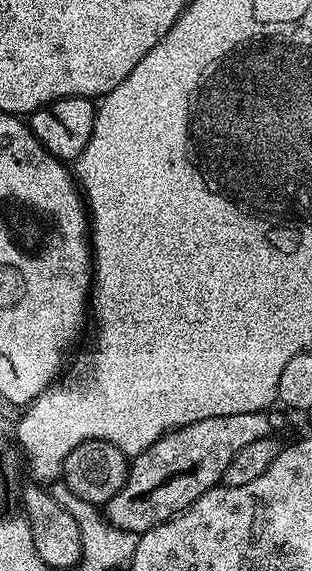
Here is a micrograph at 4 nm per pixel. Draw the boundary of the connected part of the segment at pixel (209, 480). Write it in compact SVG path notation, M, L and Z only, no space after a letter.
M270 411L250 412L249 414L225 414L221 418L205 418L201 422L192 424L180 424L167 432L153 446L149 446L141 455L130 461L125 486L113 494L113 498L105 505L107 520L115 528L123 532L135 532L142 534L153 526L163 524L166 520L172 520L179 512L184 512L201 494L205 494L210 488L216 487L223 479L223 472L249 446L249 442L266 440L272 435L275 424L271 421Z

